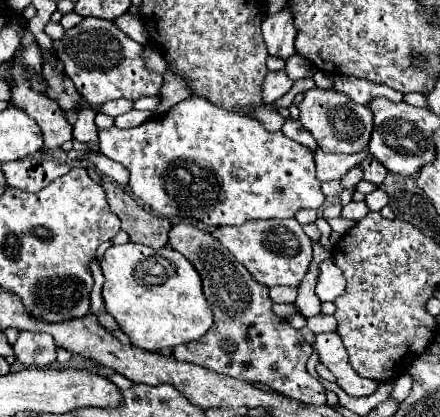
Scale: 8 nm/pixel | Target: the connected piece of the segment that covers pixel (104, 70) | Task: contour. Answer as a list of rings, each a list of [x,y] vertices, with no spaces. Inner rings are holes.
[[[84,18],[80,24],[66,30],[58,42],[54,42],[54,52],[64,66],[64,74],[74,82],[80,96],[94,106],[118,98],[138,100],[142,96],[158,94],[162,76],[144,66],[142,50],[144,46],[118,30],[112,20],[100,18]]]

